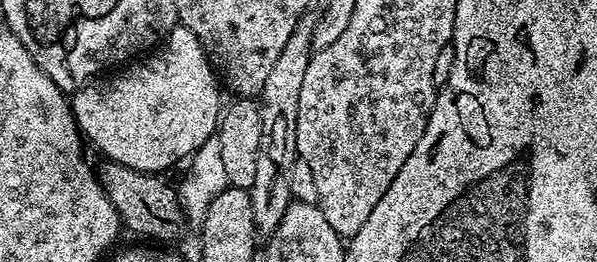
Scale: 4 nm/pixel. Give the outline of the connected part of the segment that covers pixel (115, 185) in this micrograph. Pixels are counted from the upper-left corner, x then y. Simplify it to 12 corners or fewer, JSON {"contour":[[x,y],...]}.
{"contour":[[103,162],[123,228],[174,239],[184,216],[163,176]]}

